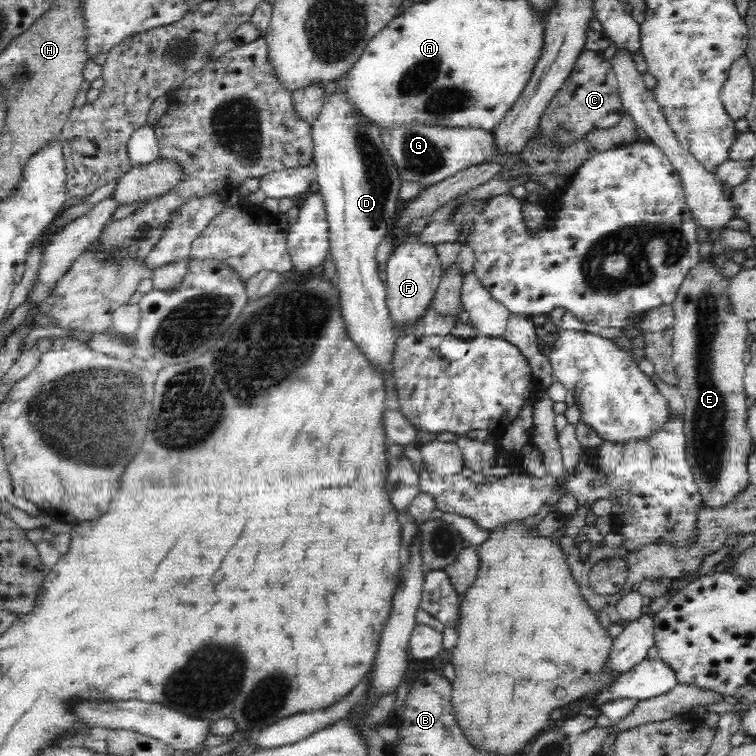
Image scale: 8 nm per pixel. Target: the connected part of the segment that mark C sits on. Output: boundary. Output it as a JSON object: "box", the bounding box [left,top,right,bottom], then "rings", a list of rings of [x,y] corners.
{"box":[503,50,626,176],"rings":[[[582,50],[578,54],[578,58],[574,60],[572,72],[570,76],[562,82],[562,86],[558,92],[554,94],[554,98],[548,102],[546,110],[540,116],[540,122],[536,126],[536,132],[530,136],[528,142],[522,148],[521,162],[508,172],[503,172],[508,176],[540,176],[540,174],[548,174],[554,172],[557,167],[557,160],[560,153],[571,144],[582,140],[592,131],[609,129],[616,126],[626,115],[626,110],[619,95],[619,83],[611,63],[611,59],[605,59],[602,51]]]}

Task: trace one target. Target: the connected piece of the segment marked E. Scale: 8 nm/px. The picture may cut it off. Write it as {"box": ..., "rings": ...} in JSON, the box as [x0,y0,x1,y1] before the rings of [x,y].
{"box":[672,260,754,508],"rings":[[[706,260],[688,272],[674,302],[675,322],[672,337],[672,362],[678,377],[678,388],[686,403],[683,431],[686,435],[687,461],[696,478],[705,508],[723,508],[746,488],[747,456],[754,450],[751,431],[747,427],[747,404],[744,389],[744,352],[749,336],[747,322],[731,310],[728,301],[728,278],[722,278],[720,270]]]}

